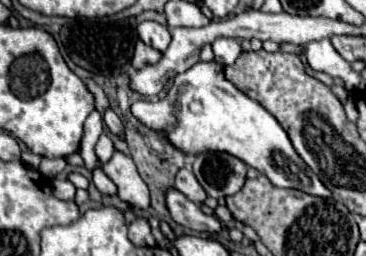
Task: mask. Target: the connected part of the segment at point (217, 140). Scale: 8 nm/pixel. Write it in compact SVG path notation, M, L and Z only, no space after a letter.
M197 61L185 73L173 79L165 99L135 101L131 113L149 129L165 133L169 143L189 155L199 153L229 153L241 159L247 167L267 175L275 187L291 187L309 195L331 195L317 175L299 159L285 129L257 101L239 91L225 79L223 65L217 61Z

